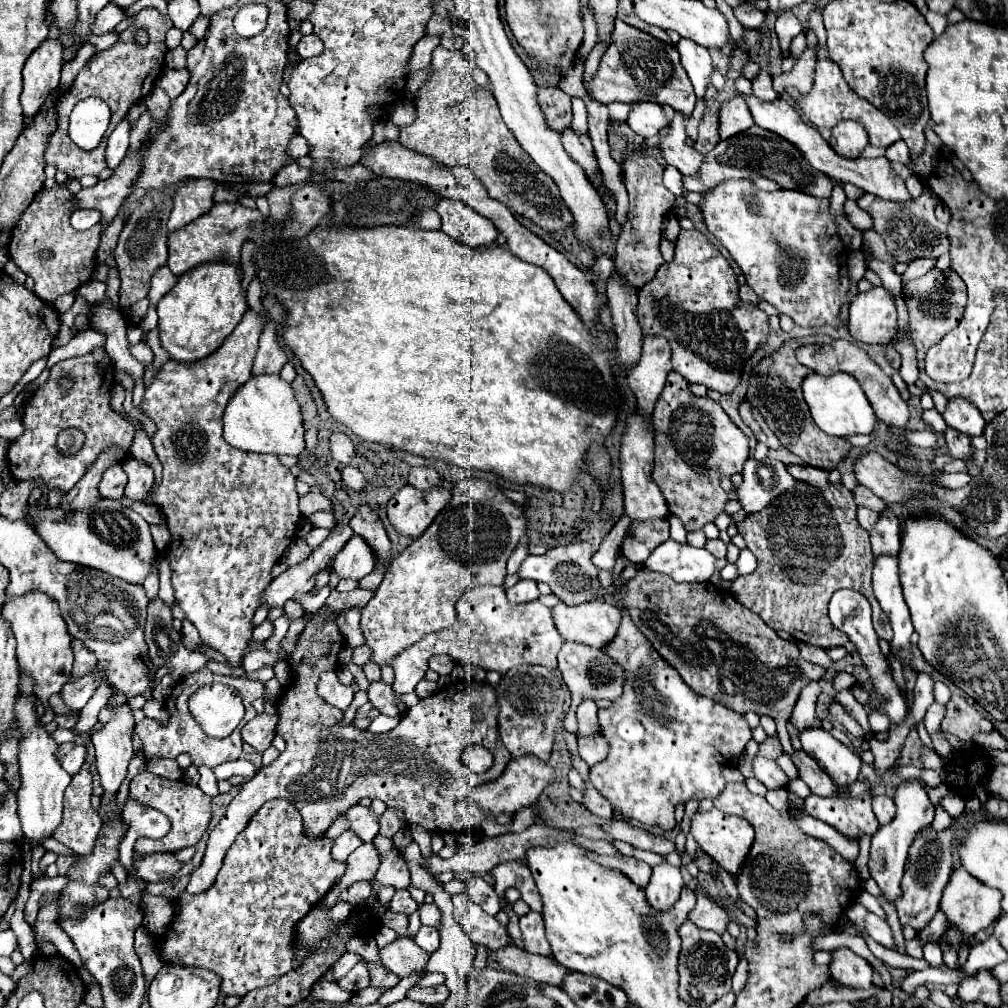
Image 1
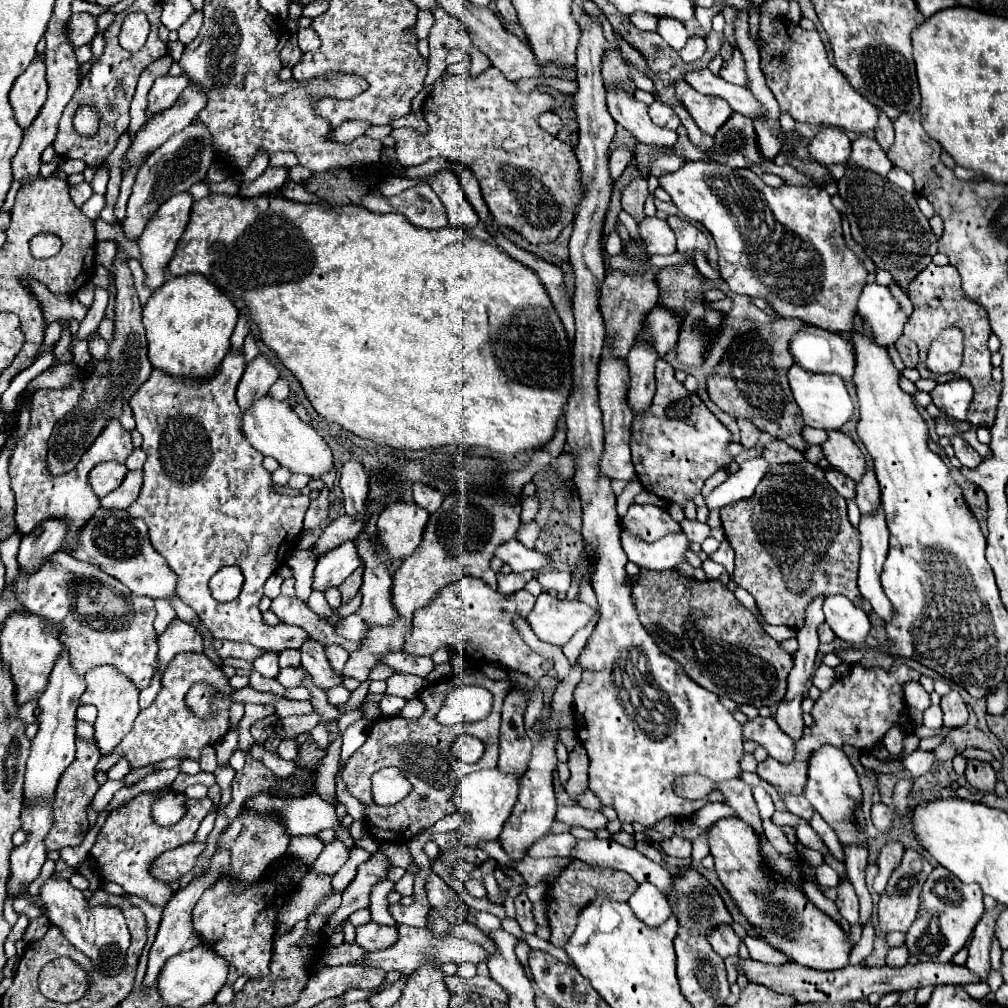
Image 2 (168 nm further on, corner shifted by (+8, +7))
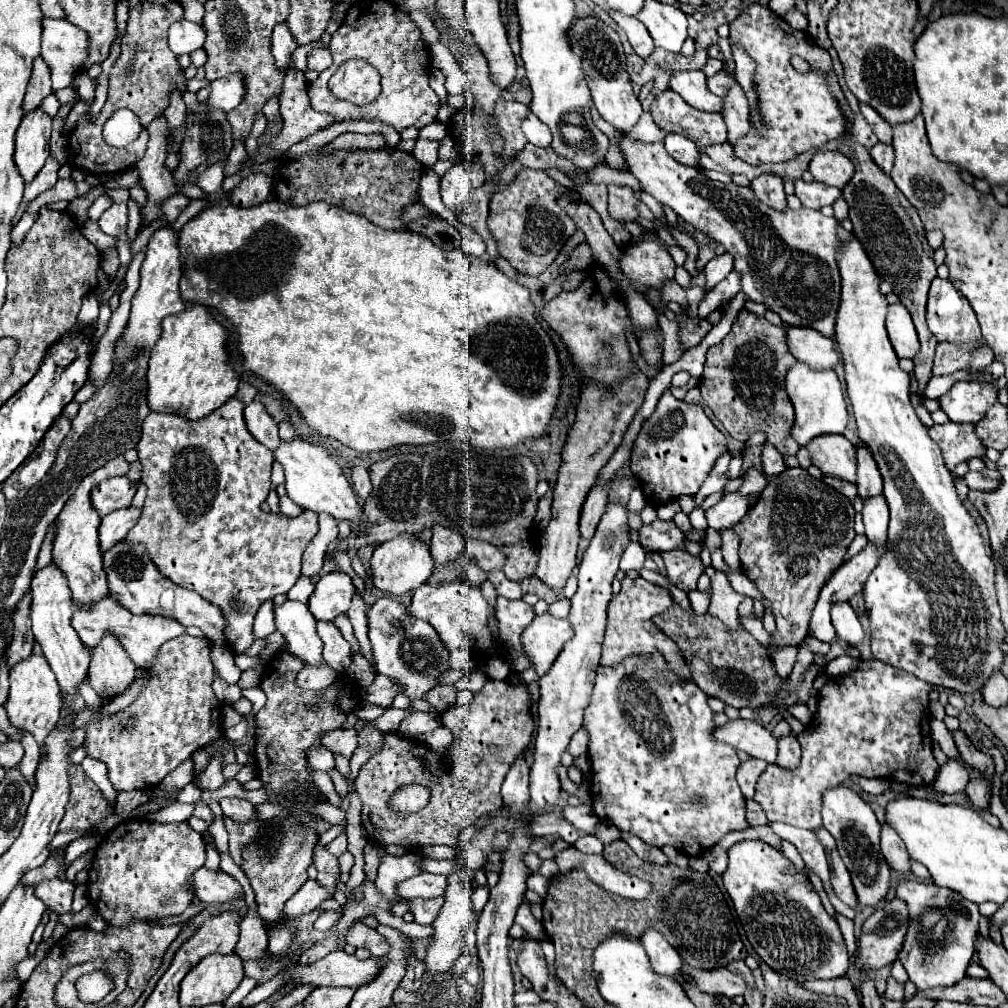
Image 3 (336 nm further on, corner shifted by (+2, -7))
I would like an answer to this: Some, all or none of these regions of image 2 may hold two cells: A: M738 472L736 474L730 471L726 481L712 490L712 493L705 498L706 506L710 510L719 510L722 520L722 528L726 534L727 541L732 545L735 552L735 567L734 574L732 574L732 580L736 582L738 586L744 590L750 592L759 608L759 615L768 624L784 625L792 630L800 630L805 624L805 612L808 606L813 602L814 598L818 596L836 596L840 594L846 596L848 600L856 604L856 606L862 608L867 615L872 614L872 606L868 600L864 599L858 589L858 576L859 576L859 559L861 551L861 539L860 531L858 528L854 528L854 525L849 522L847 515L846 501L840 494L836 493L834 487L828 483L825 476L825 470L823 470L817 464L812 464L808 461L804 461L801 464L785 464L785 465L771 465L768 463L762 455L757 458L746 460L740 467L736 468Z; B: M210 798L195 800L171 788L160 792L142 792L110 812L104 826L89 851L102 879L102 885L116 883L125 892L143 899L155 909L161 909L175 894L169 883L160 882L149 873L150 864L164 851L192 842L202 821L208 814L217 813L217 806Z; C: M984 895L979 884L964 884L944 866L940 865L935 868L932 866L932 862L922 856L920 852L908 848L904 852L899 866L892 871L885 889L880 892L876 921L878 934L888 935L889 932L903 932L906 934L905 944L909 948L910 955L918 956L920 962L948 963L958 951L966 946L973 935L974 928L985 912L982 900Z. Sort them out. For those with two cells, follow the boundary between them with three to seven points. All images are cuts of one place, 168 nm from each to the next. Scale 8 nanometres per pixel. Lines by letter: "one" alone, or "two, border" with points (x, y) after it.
A: two, border (770, 464), (766, 473), (755, 486), (751, 496), (736, 500), (719, 508)
B: two, border (159, 792), (151, 805), (151, 817), (162, 825), (170, 825), (185, 814), (187, 797)
C: two, border (934, 867), (920, 889), (919, 910), (905, 933)

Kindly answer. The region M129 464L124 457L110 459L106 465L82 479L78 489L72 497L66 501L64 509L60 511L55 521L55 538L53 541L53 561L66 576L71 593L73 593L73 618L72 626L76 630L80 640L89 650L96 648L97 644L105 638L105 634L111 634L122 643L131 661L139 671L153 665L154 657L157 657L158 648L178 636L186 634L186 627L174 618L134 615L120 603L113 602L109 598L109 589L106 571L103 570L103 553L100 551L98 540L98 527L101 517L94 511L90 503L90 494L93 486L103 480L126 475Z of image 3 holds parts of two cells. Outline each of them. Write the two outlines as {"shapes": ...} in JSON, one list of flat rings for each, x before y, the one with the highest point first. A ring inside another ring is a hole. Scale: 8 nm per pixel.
{"shapes":[[[124,457,110,459,106,465,82,479,78,489,74,491,72,497,66,501,64,509,60,511,58,519,55,521,55,538,53,541,53,561,66,576,71,593,73,593,73,603,78,607,93,606,99,600,109,596,106,571,103,570,103,553,100,551,98,540,98,527,100,527,101,517,94,511,90,503,90,494,93,486,103,480,126,475,129,464]],[[105,596,105,598,89,607,78,607,74,604,71,623,80,640,89,650,96,648,101,639,105,638,106,633,116,637,139,671,153,665,158,648,162,647,165,642,187,633,186,627,180,622,174,621,174,618,131,614,127,608,123,608,120,603,113,602,113,599,109,596]]]}

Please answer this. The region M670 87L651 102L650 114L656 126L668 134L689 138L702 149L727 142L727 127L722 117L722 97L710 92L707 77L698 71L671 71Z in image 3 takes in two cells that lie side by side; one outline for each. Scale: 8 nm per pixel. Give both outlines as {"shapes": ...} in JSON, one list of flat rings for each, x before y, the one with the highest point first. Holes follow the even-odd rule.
{"shapes":[[[671,71,670,89,677,92,686,103,702,112,721,113,722,97,710,92,707,77,698,71]],[[670,87,660,92,660,95,656,96,654,101,651,102,650,114,652,114,658,128,668,134,679,134,682,137,689,138,698,146,698,149,727,142,727,127,721,113,695,110,693,106,682,99,682,96,679,96,677,92,673,92]]]}

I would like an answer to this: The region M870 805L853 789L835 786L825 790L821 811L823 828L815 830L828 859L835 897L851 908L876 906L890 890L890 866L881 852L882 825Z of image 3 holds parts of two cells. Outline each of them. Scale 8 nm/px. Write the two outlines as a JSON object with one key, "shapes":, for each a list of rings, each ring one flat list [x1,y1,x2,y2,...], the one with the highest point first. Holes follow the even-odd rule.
{"shapes":[[[835,786,825,790,821,811,823,828,832,834,844,865,848,870,858,905,876,906,890,890,890,866,881,852,882,825,870,805,853,789]],[[819,828,818,830,815,830,815,833,819,838,828,859,831,875,830,884,832,885,832,889,834,889,835,897,839,898,842,902,845,902,847,906,856,909,859,906,857,895,854,892,850,874,837,850,837,845,832,834,827,832,825,828]]]}

